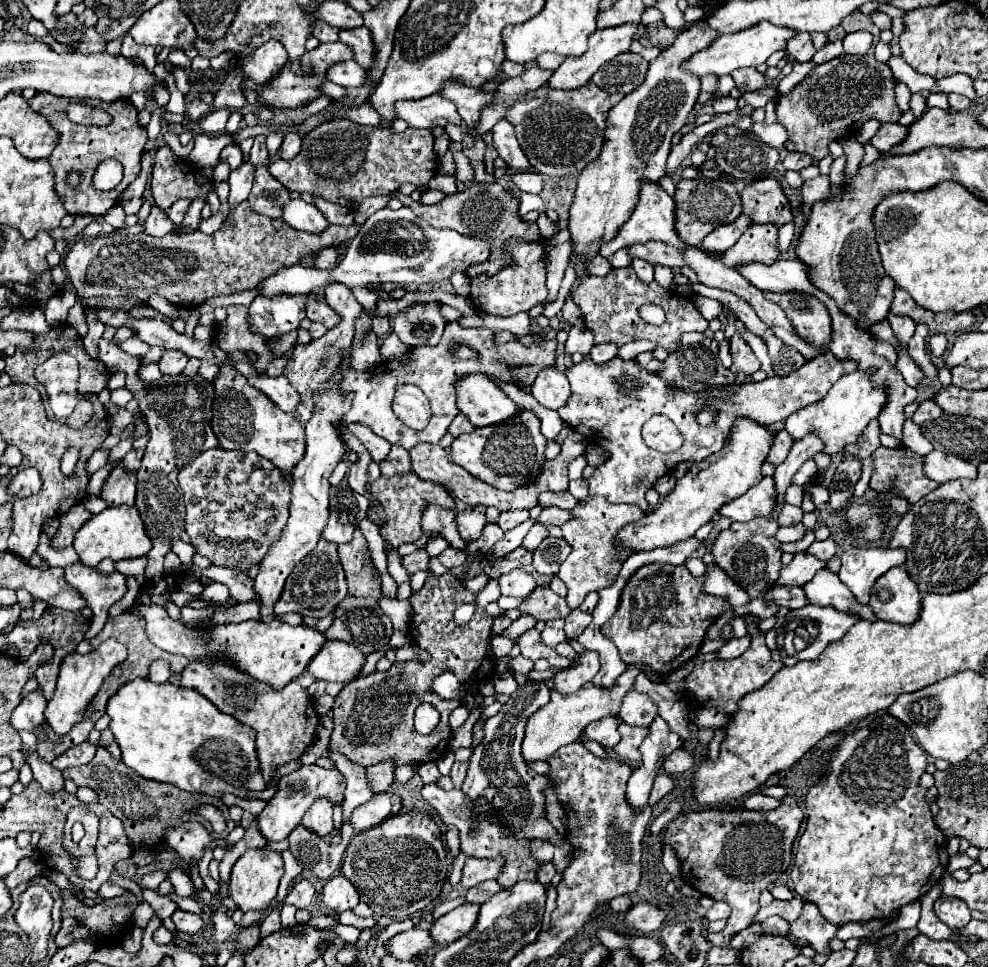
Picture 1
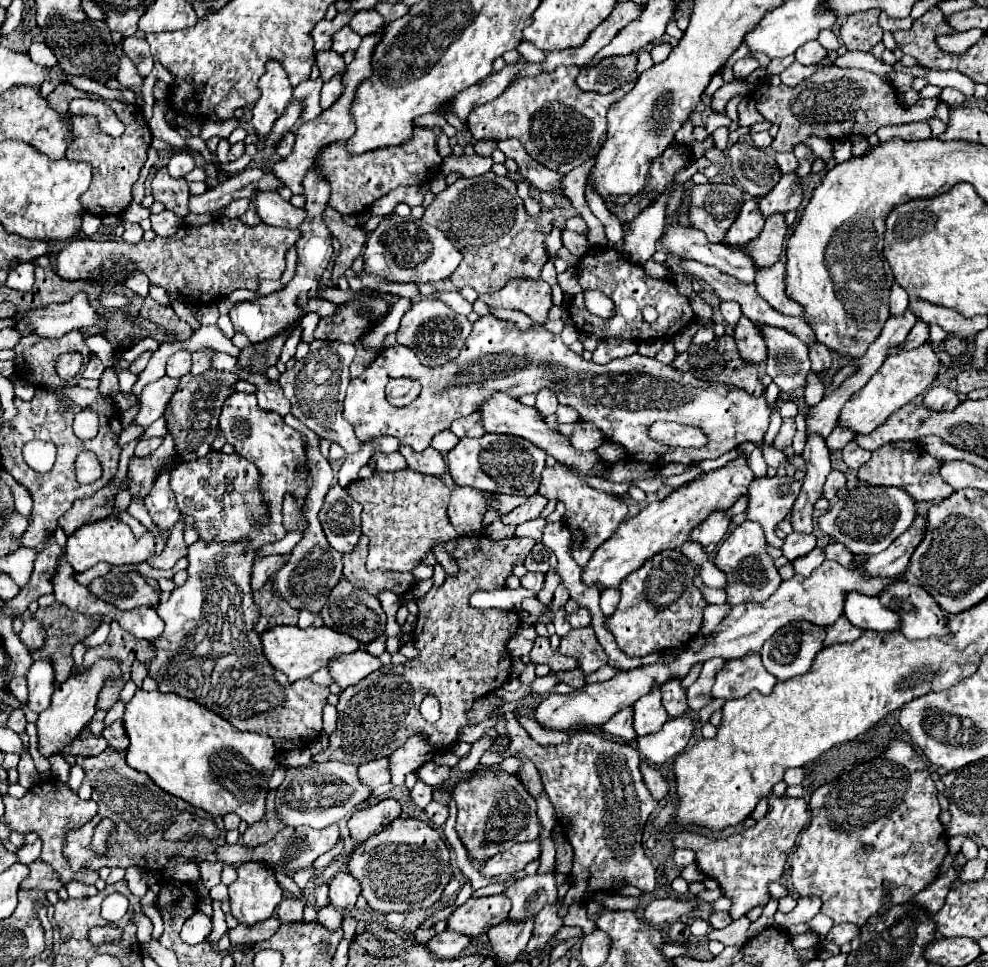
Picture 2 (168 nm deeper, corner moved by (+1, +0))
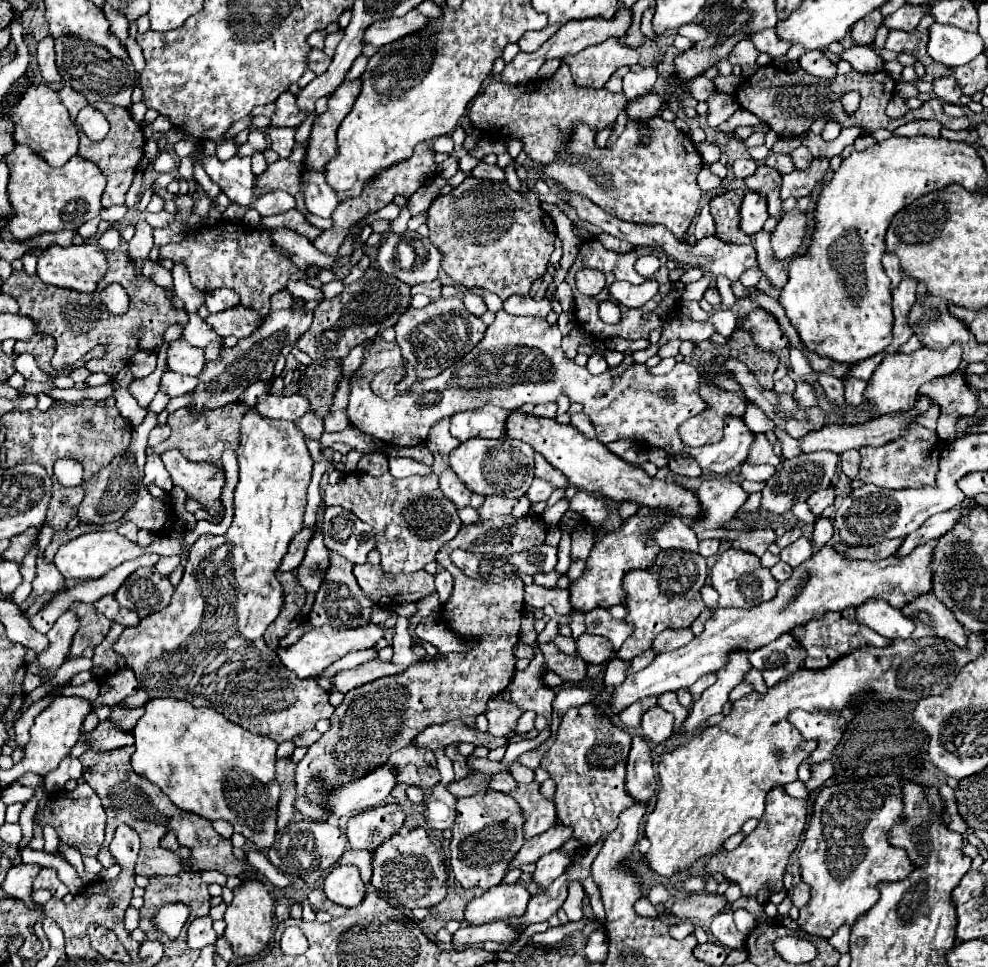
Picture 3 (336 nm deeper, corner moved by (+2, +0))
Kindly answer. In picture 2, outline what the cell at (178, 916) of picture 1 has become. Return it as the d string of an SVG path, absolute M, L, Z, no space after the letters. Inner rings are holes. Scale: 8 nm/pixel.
M196 911L192 917L186 919L186 923L184 923L182 931L180 931L180 937L188 945L198 945L198 943L206 941L210 931L212 931L210 917L206 917L202 911Z

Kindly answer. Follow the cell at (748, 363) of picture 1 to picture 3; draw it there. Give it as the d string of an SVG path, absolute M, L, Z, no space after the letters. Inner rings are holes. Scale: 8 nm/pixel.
M763 309L751 311L745 317L741 329L749 331L755 345L759 345L759 349L763 349L763 351L777 353L777 351L781 351L781 349L785 349L789 345L789 341L783 335L783 331L781 331L779 323L775 321L775 317L771 313L767 313L767 311L763 311Z

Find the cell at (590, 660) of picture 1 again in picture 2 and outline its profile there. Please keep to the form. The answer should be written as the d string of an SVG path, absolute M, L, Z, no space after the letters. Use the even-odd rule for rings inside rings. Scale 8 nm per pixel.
M584 627L584 629L572 629L568 635L562 637L560 643L560 653L576 657L580 663L580 669L588 675L598 671L602 665L608 663L608 657L598 643L594 629Z

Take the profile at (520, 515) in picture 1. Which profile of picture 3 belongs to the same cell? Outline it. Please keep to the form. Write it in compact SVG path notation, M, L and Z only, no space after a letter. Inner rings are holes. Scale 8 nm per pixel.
M535 479L527 491L527 497L533 503L539 503L539 501L547 501L547 497L553 493L553 487L547 483L547 481L541 481L541 479Z

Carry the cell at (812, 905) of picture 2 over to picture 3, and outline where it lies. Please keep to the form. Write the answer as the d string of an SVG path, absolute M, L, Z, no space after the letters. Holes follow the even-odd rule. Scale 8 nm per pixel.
M797 883L795 889L793 889L793 893L791 893L791 901L793 901L793 905L797 909L801 909L803 905L807 905L807 901L809 901L809 885Z

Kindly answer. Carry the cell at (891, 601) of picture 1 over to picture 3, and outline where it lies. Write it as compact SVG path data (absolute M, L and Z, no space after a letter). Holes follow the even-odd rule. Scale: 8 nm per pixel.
M923 593L915 597L915 601L907 603L901 611L905 613L905 617L915 621L915 631L911 633L913 639L933 635L949 639L959 647L967 645L965 629L933 593Z

